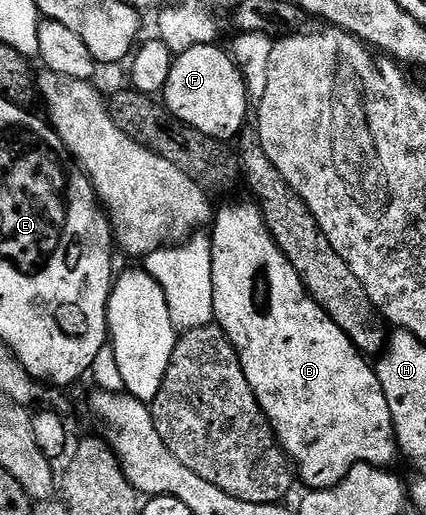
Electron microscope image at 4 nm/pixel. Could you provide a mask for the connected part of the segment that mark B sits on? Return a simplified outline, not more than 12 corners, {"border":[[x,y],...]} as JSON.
{"border":[[252,201],[213,316],[309,490],[399,447],[364,353]]}

